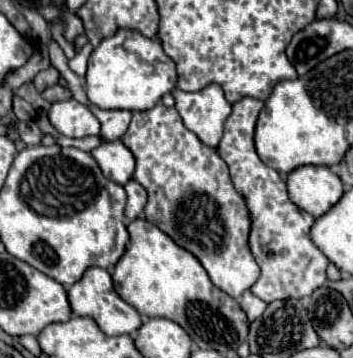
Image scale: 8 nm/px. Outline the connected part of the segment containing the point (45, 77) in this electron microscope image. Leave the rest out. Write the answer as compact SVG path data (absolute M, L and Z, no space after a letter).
M50 67L50 71L40 71L40 73L34 77L34 85L36 85L38 91L44 91L46 87L54 85L58 79L60 79L60 73Z

